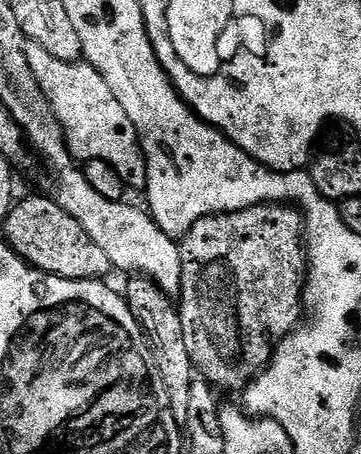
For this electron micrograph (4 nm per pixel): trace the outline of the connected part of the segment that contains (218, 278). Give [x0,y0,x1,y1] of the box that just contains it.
[177,204,307,394]

